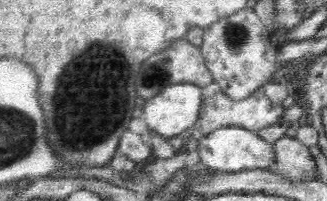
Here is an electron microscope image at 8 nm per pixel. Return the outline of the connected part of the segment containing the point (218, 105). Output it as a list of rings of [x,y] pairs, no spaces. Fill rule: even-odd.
[[[259,88],[257,92],[253,92],[247,99],[239,101],[231,99],[225,92],[220,91],[212,97],[205,98],[196,125],[199,127],[199,130],[201,130],[201,133],[203,133],[203,136],[209,135],[219,128],[231,126],[241,127],[251,132],[257,132],[263,128],[279,123],[285,110],[283,105],[271,103],[269,98],[265,96],[262,88]]]

